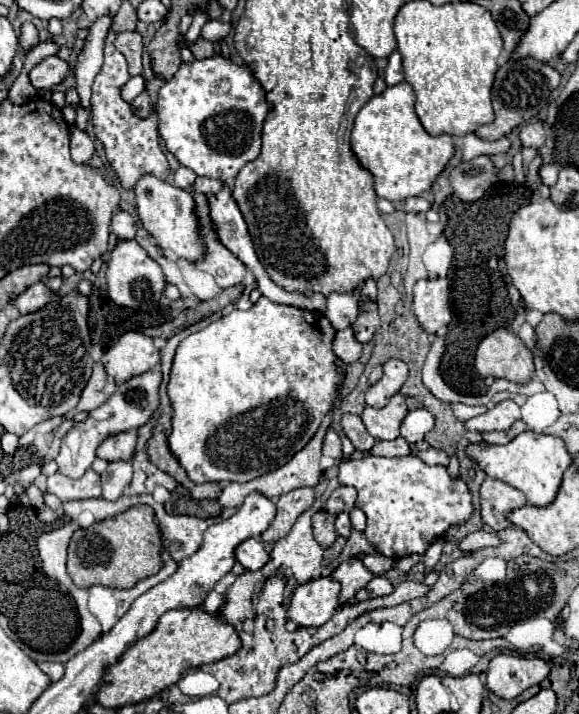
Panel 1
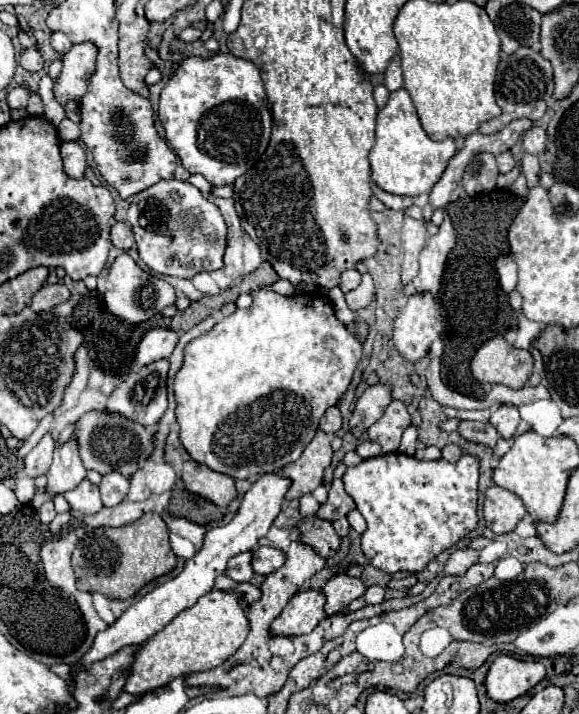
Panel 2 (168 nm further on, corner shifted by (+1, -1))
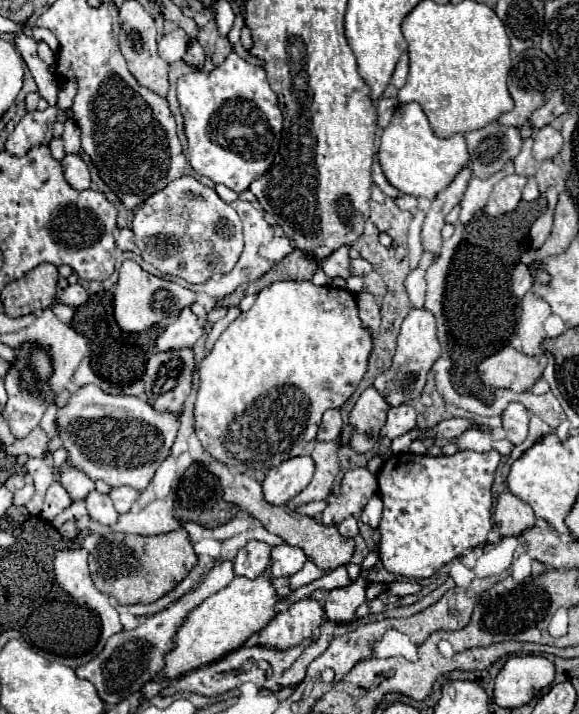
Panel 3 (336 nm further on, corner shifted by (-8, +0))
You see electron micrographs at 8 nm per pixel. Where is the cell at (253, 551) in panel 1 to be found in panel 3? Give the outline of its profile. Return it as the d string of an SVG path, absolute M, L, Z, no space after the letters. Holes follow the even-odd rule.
M286 543L278 545L272 549L272 563L270 563L270 571L274 577L290 577L294 575L298 569L302 569L304 561L308 557L302 553L302 549L298 547L290 547Z

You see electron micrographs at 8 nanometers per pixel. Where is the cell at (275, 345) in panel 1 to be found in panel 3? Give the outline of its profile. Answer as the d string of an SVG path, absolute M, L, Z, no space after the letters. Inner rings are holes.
M278 281L278 283L272 283L270 287L266 287L266 289L262 289L258 293L258 299L252 305L252 309L240 313L240 317L234 319L228 325L228 329L214 343L212 351L198 365L200 387L198 387L198 397L196 397L196 403L194 403L194 419L196 419L194 421L194 429L196 429L196 435L198 435L200 443L202 443L202 447L216 461L224 463L226 467L230 467L230 469L234 469L238 473L270 471L272 467L280 465L282 461L302 455L306 443L316 439L316 433L320 429L324 411L342 407L350 399L350 395L356 391L360 379L366 373L366 363L368 363L370 351L372 351L372 339L370 339L370 333L362 327L362 321L358 319L356 297L350 291L346 291L346 289L334 289L330 285L316 287L310 281L304 281L304 283L296 283L296 281Z

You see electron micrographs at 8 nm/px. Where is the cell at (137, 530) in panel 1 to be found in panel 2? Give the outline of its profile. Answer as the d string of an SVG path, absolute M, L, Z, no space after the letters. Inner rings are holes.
M145 514L123 528L97 528L81 538L73 552L77 588L117 600L133 598L147 582L169 574L175 566L177 556L169 546L169 530L159 514Z

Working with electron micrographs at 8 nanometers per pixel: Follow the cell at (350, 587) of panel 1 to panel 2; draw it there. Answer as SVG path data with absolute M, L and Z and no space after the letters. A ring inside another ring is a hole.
M335 574L329 578L329 582L323 588L325 594L325 612L331 614L341 614L347 610L347 606L365 594L365 584L359 578L349 578L347 574Z

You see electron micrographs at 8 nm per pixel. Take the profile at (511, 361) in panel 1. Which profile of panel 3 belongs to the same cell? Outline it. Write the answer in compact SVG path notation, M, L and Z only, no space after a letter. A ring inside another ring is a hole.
M512 345L502 347L498 353L486 357L480 367L480 379L490 387L506 387L512 391L528 391L542 375L546 367L546 355L530 357L516 351Z

